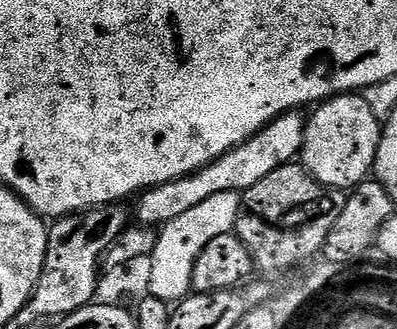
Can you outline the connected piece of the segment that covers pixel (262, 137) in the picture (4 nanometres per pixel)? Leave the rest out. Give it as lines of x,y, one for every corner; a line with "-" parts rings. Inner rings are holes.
302,112
282,113
245,143
241,143
236,149
230,149
216,161
210,161
206,167
192,173
190,177
173,179
169,183
161,183
154,185
152,189
142,190
134,202
136,203
135,213
133,209
134,220
148,227
162,227
173,223
173,219
180,215
185,215
189,207
197,207
197,203
205,203
205,199
210,199
213,195
242,194
244,189
253,187
253,183
261,183
265,175
277,171
277,167
292,164
302,154
306,126
307,117

